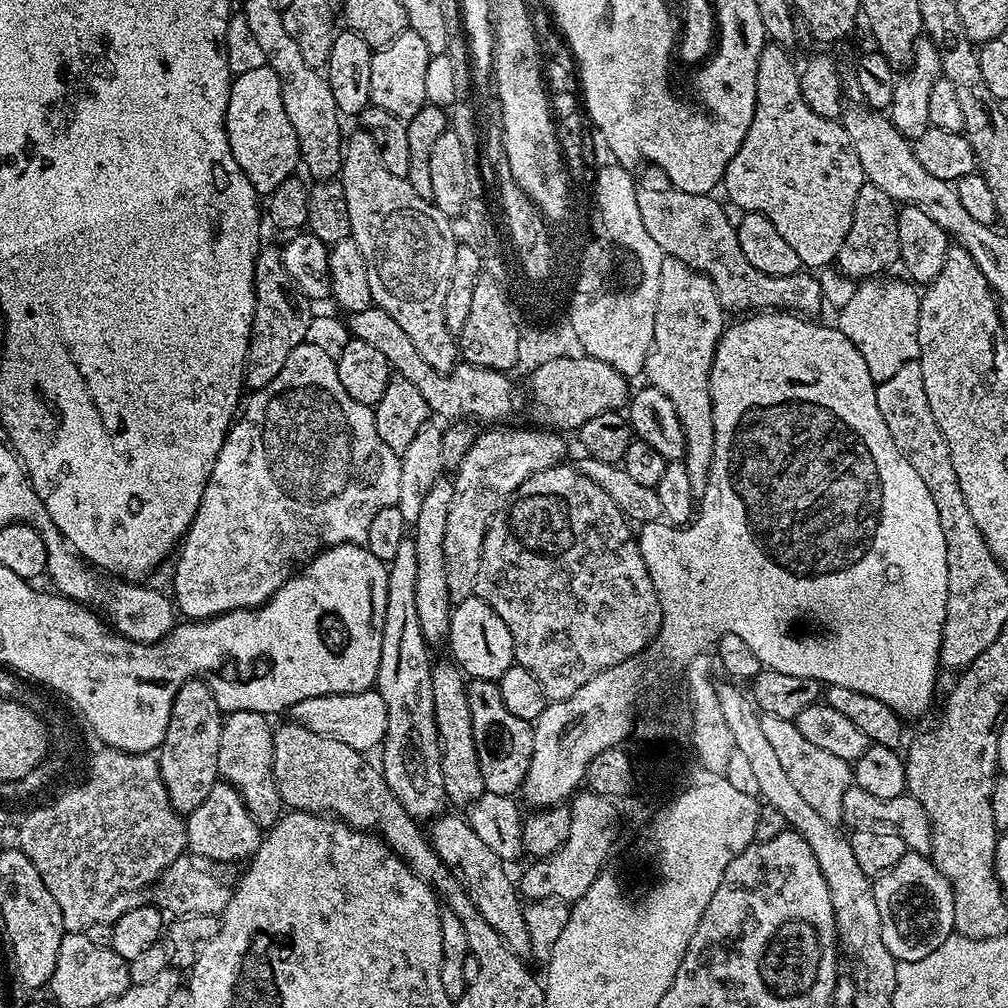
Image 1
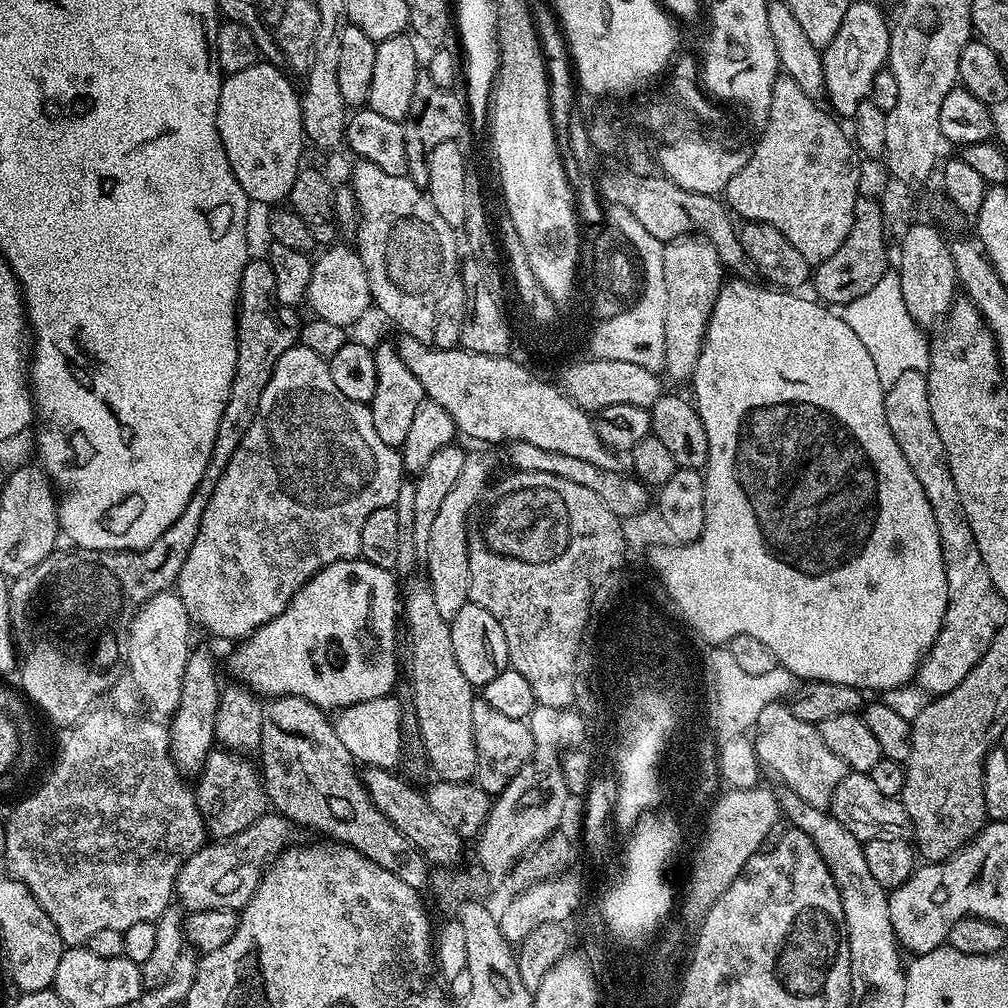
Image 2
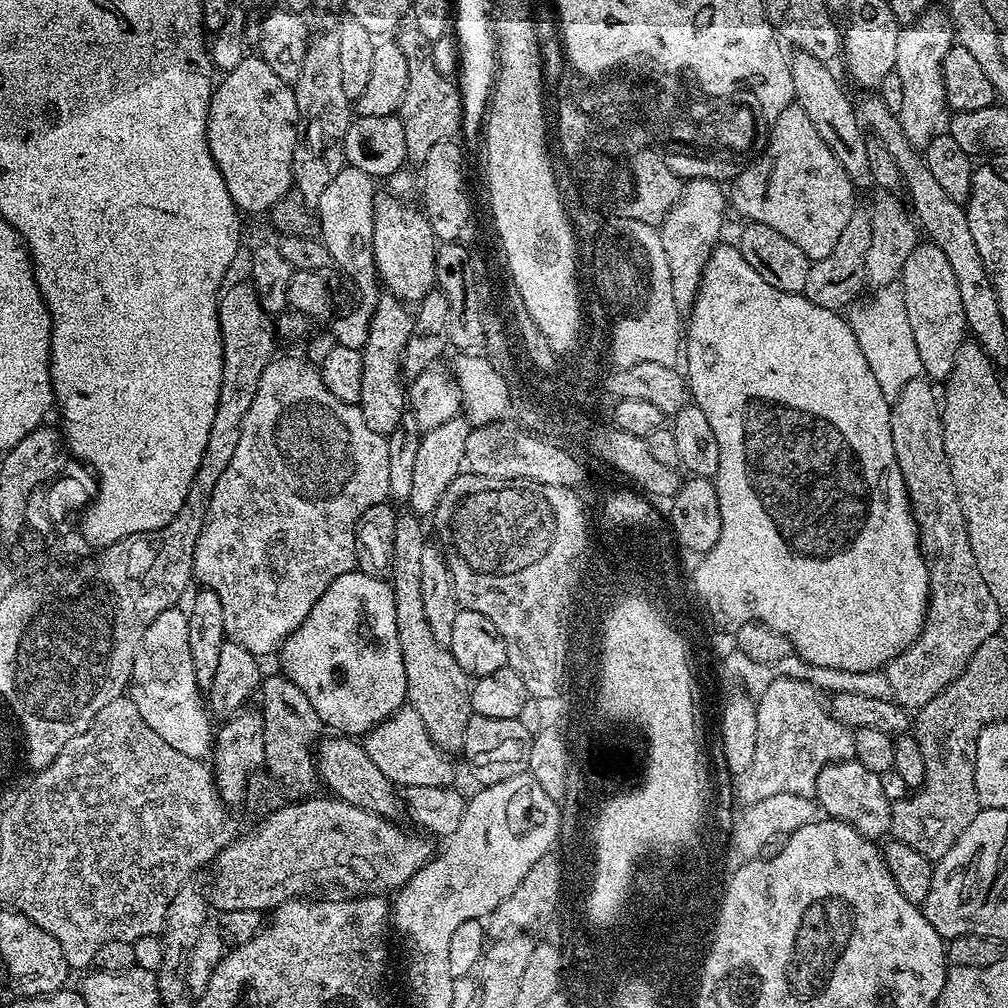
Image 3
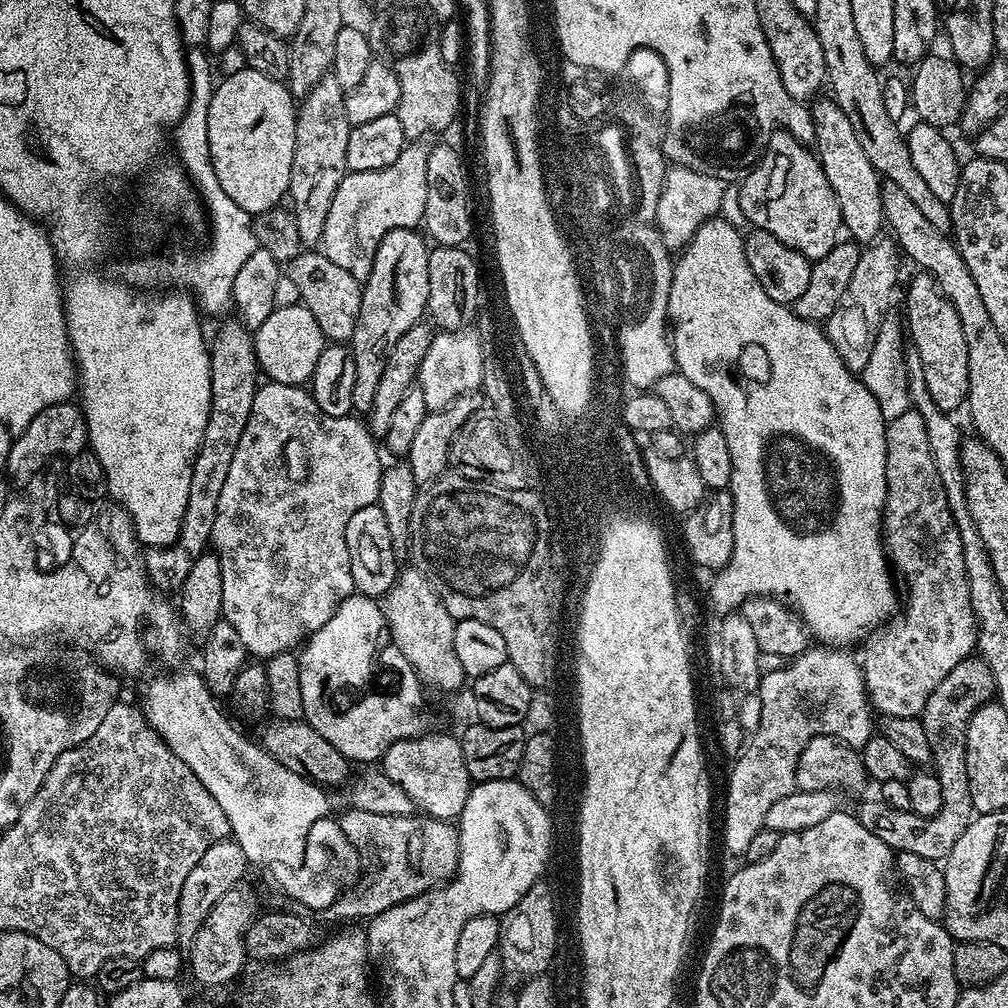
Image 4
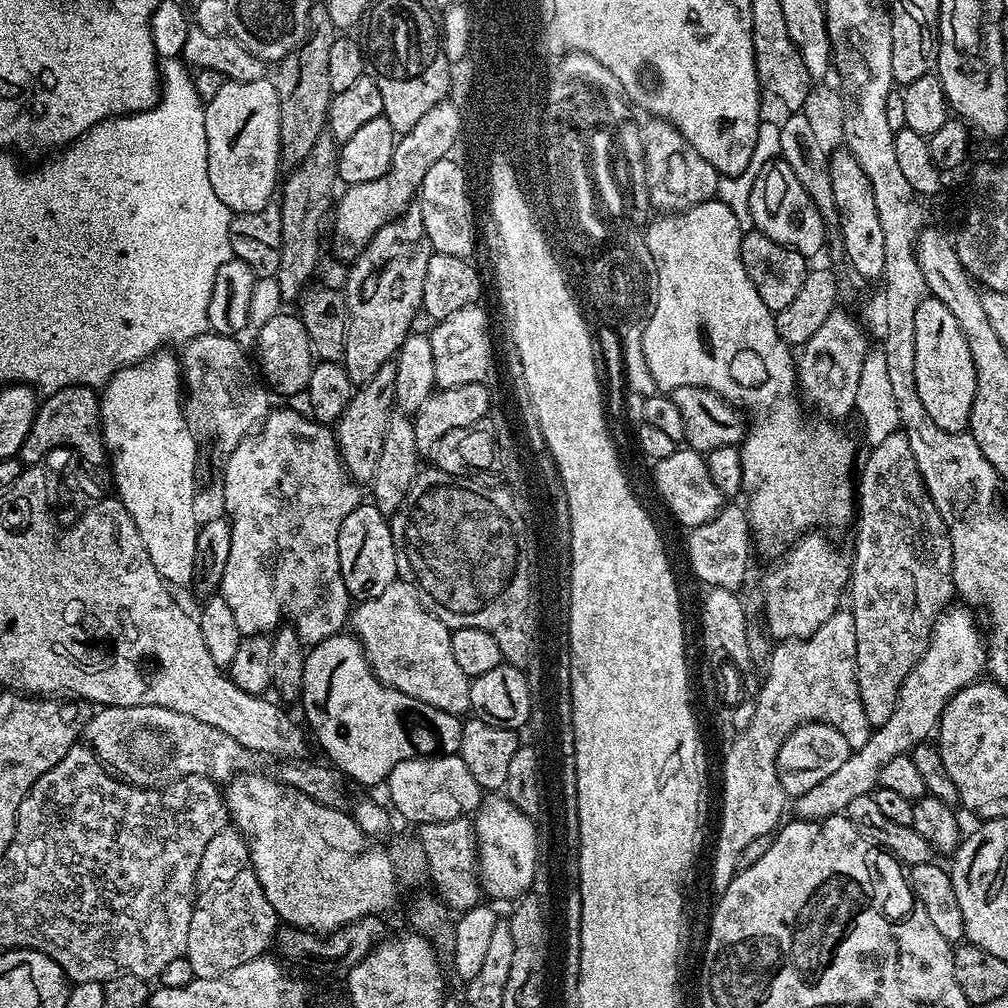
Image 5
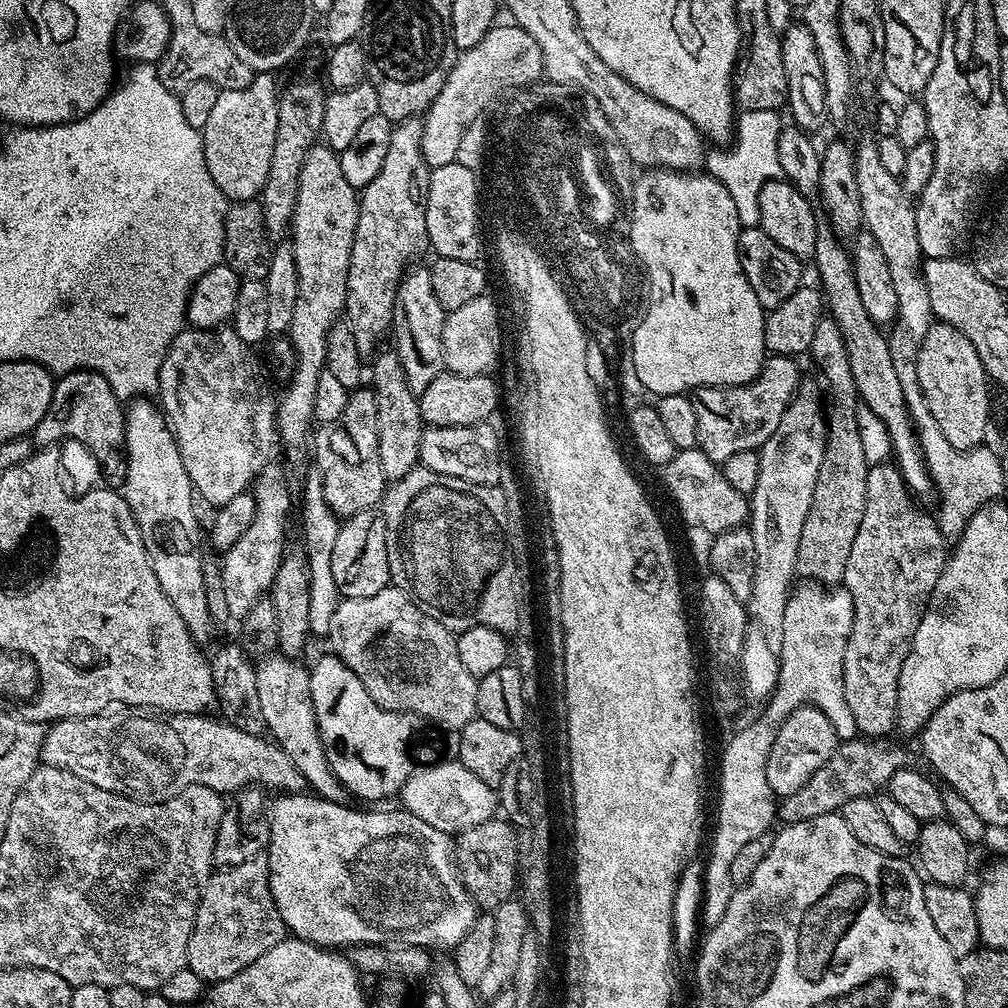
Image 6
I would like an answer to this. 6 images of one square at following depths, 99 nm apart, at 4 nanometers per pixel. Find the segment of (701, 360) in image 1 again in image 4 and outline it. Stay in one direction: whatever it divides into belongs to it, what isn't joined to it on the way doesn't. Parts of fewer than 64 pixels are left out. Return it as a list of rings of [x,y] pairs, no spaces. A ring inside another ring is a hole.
[[[683,166],[669,167],[664,175],[664,185],[658,198],[658,210],[654,221],[654,227],[669,250],[687,248],[696,231],[719,213],[725,187],[725,181],[719,175]]]

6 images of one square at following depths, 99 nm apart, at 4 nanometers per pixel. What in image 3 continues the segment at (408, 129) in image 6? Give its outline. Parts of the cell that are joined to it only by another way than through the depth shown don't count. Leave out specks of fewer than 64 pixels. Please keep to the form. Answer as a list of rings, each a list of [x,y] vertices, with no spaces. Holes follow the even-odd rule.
[[[381,295],[380,305],[374,310],[373,321],[370,322],[369,338],[360,354],[362,398],[358,407],[362,410],[362,418],[366,418],[366,426],[383,437],[401,427],[406,416],[406,384],[402,379],[402,361],[406,342],[412,333],[414,316],[404,308],[407,307],[398,302],[396,297]]]

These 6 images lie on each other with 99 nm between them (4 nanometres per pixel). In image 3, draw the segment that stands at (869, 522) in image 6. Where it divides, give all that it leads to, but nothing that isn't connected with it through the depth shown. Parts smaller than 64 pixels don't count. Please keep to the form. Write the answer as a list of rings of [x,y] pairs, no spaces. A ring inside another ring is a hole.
[[[927,378],[906,382],[902,394],[891,405],[890,430],[894,438],[894,454],[908,487],[912,515],[920,529],[920,549],[928,561],[928,613],[924,629],[912,647],[898,654],[886,665],[886,673],[897,704],[919,710],[950,682],[954,682],[970,662],[974,650],[986,638],[1001,631],[1000,607],[990,594],[974,562],[974,550],[966,530],[958,490],[944,449],[942,404],[933,381]]]

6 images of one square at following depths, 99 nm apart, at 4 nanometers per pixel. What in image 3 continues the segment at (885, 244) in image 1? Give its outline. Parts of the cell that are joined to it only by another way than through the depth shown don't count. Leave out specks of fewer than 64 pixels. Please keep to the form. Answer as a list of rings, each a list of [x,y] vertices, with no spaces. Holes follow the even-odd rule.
[[[858,210],[852,215],[850,222],[846,222],[846,230],[842,230],[842,235],[838,238],[834,250],[830,250],[826,258],[812,261],[810,278],[806,278],[802,295],[810,302],[814,302],[814,306],[822,306],[832,312],[844,310],[847,304],[855,305],[856,295],[868,284],[866,254],[870,251],[871,234],[871,215],[867,211]]]

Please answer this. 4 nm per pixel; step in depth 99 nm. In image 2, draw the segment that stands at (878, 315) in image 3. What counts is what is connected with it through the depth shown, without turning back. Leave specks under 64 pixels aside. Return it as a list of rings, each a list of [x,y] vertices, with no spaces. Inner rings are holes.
[[[899,271],[884,272],[882,278],[878,278],[878,282],[867,294],[862,294],[862,298],[854,298],[854,302],[843,305],[842,315],[846,326],[850,326],[850,330],[854,330],[854,334],[858,334],[858,338],[862,338],[862,346],[866,346],[866,350],[870,350],[870,358],[874,358],[874,367],[878,369],[878,382],[882,382],[882,386],[886,390],[890,386],[894,386],[894,382],[898,382],[898,377],[906,374],[906,370],[927,373],[930,340],[929,337],[924,337],[927,336],[925,329],[914,322],[914,318],[910,316],[910,310],[906,310],[906,302],[902,299],[902,282]]]

